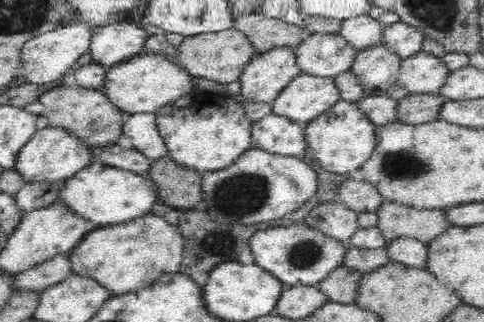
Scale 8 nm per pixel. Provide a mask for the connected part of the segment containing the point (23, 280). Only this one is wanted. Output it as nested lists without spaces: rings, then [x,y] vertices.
[[[63,251],[52,255],[43,263],[35,264],[31,269],[17,275],[16,289],[44,289],[54,283],[67,279],[73,273],[72,251]]]

